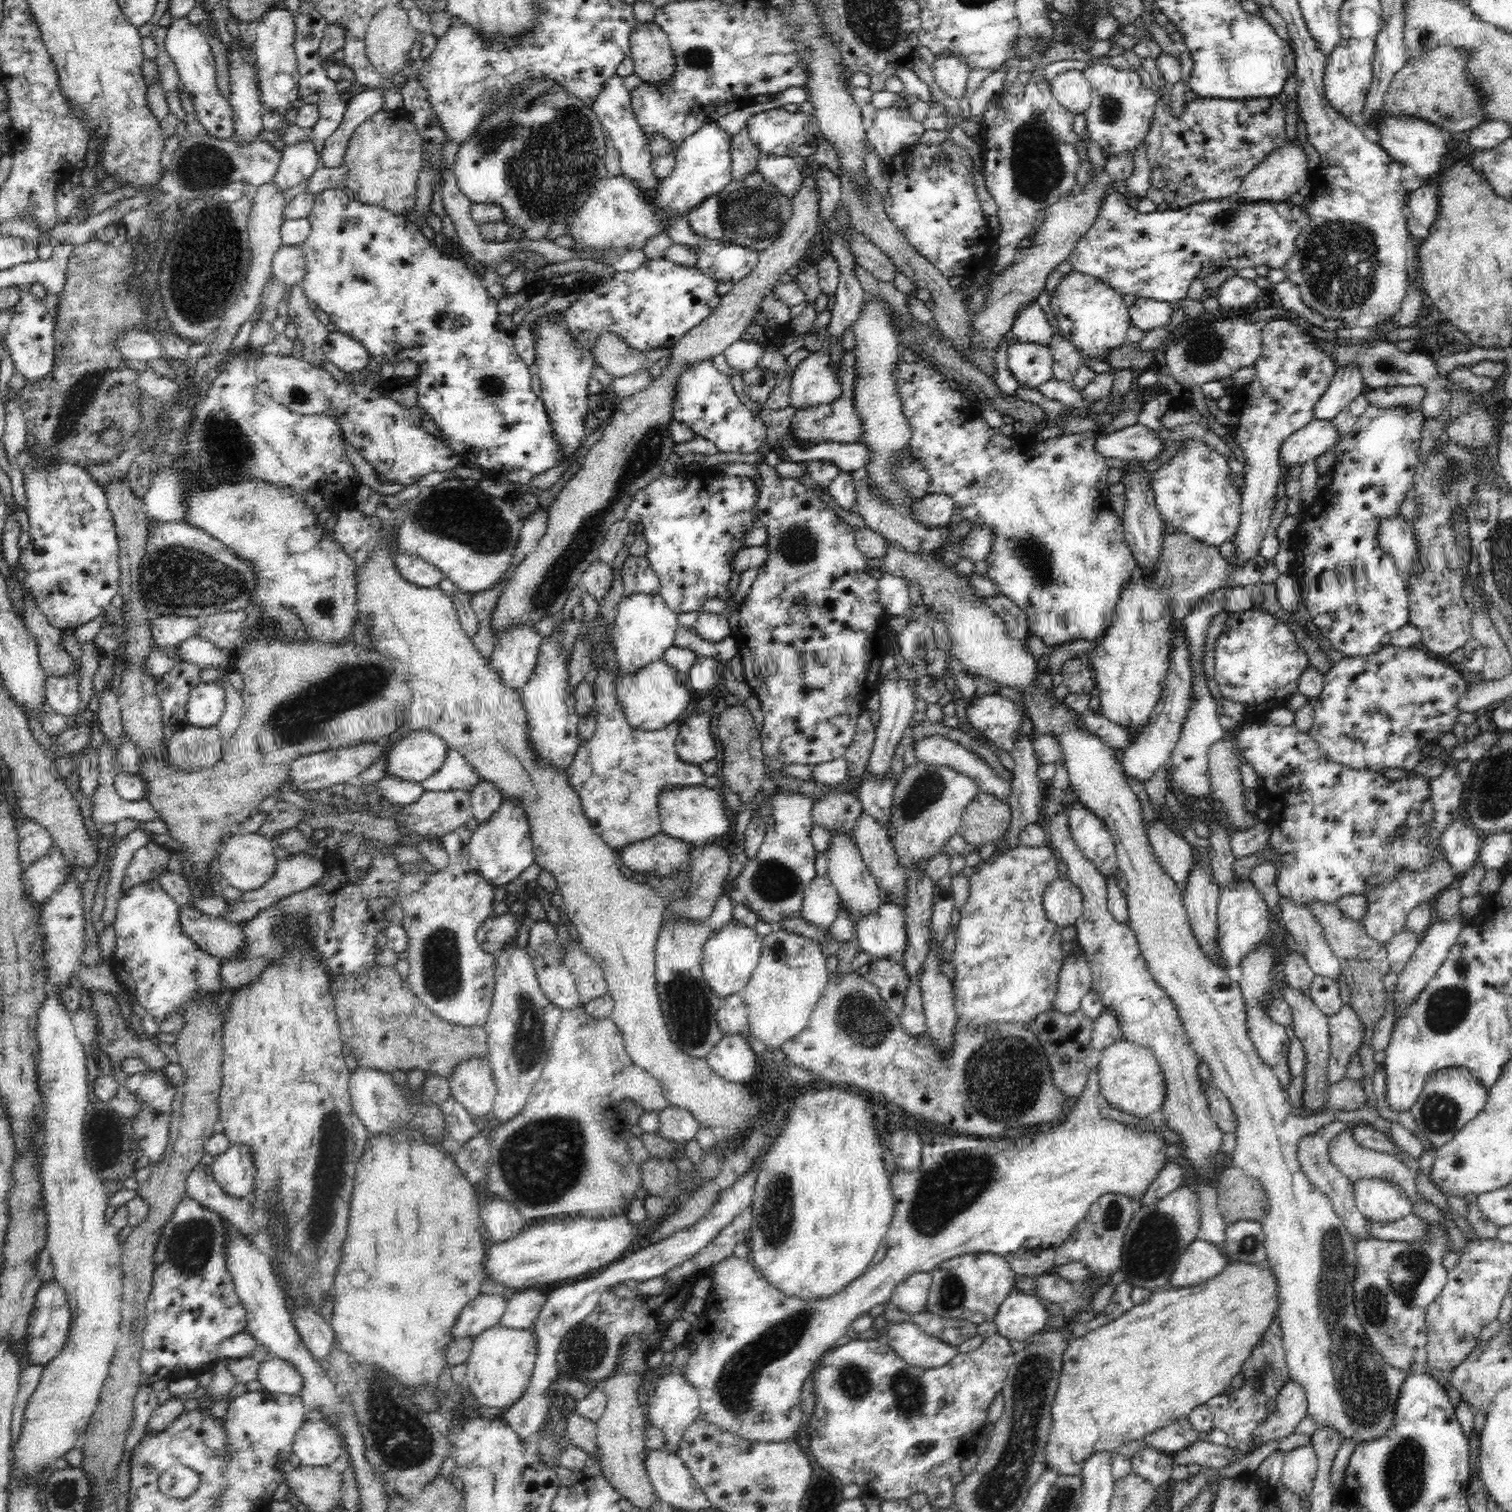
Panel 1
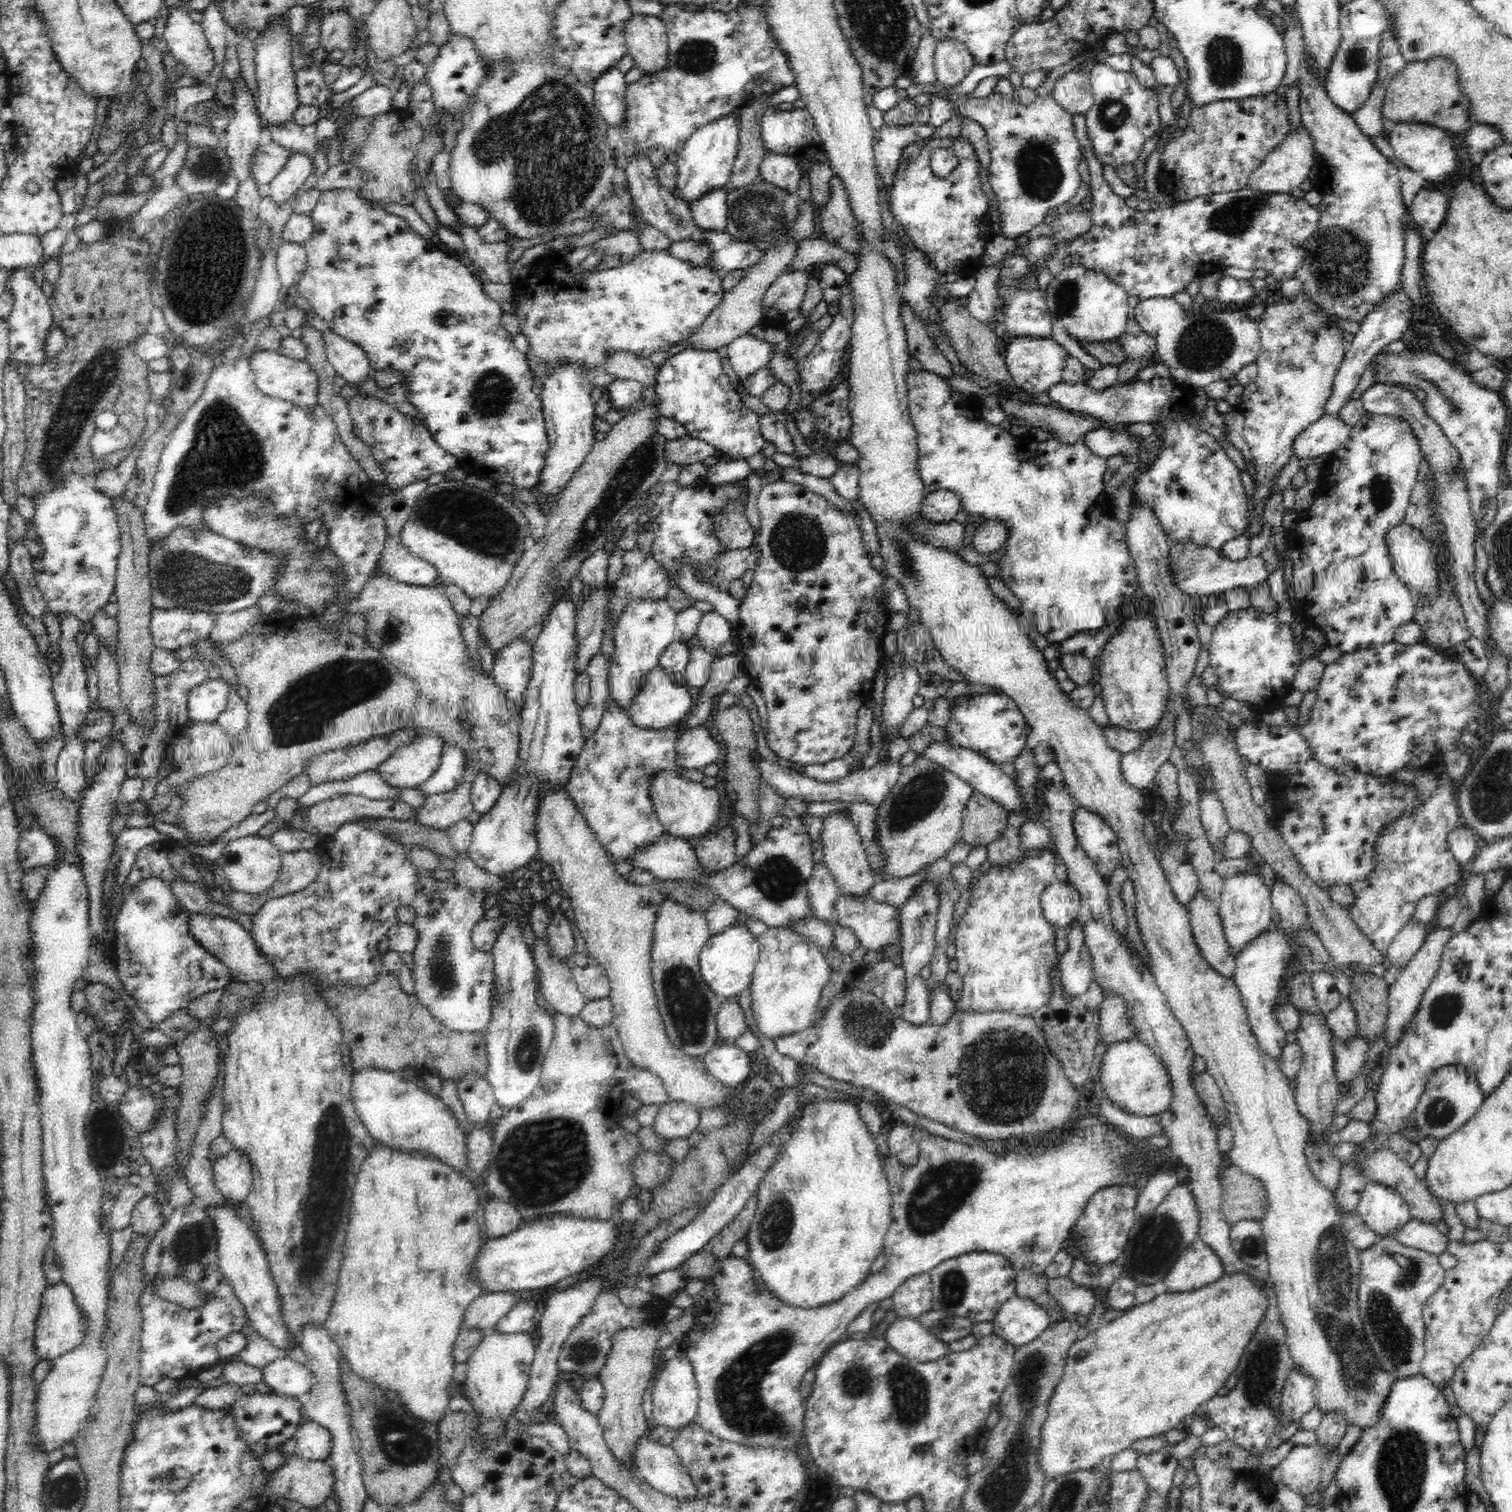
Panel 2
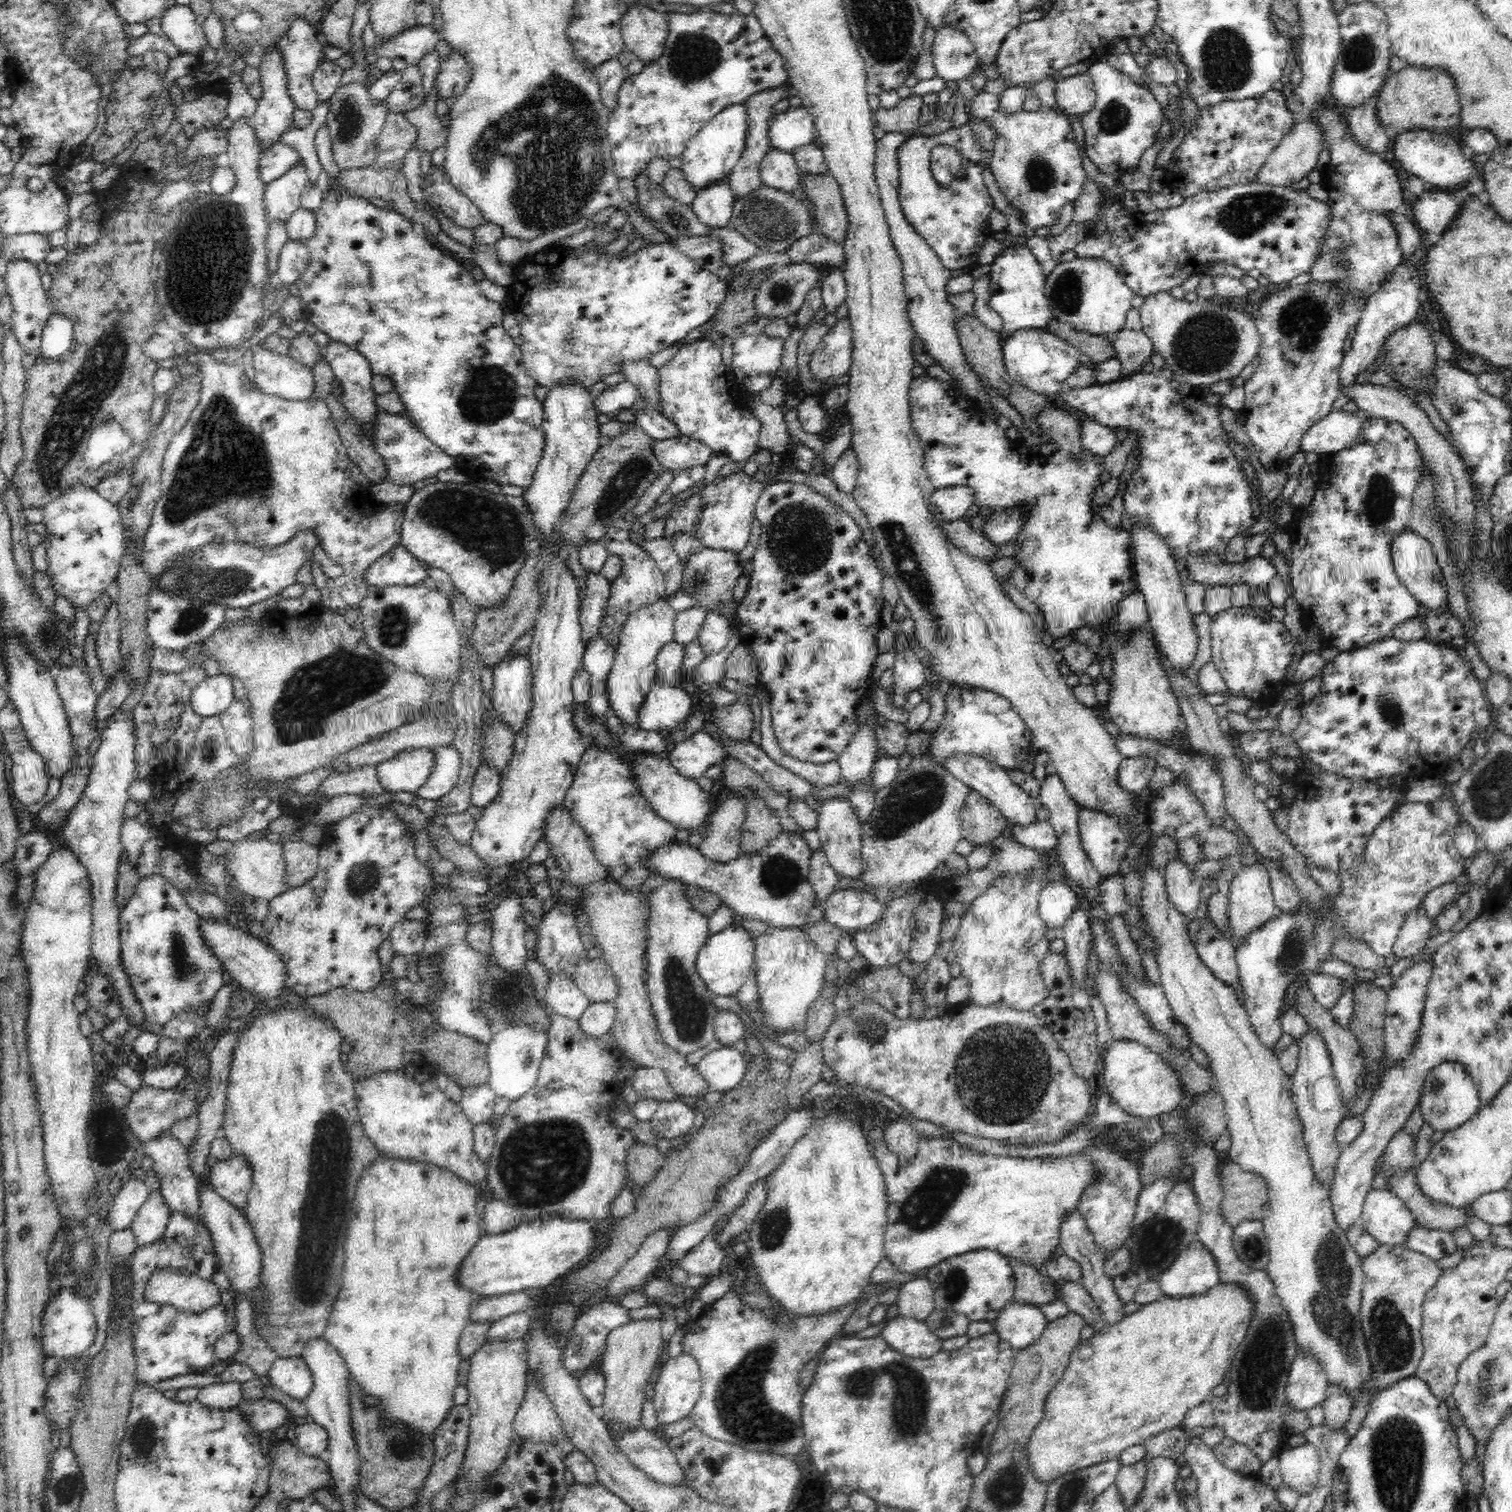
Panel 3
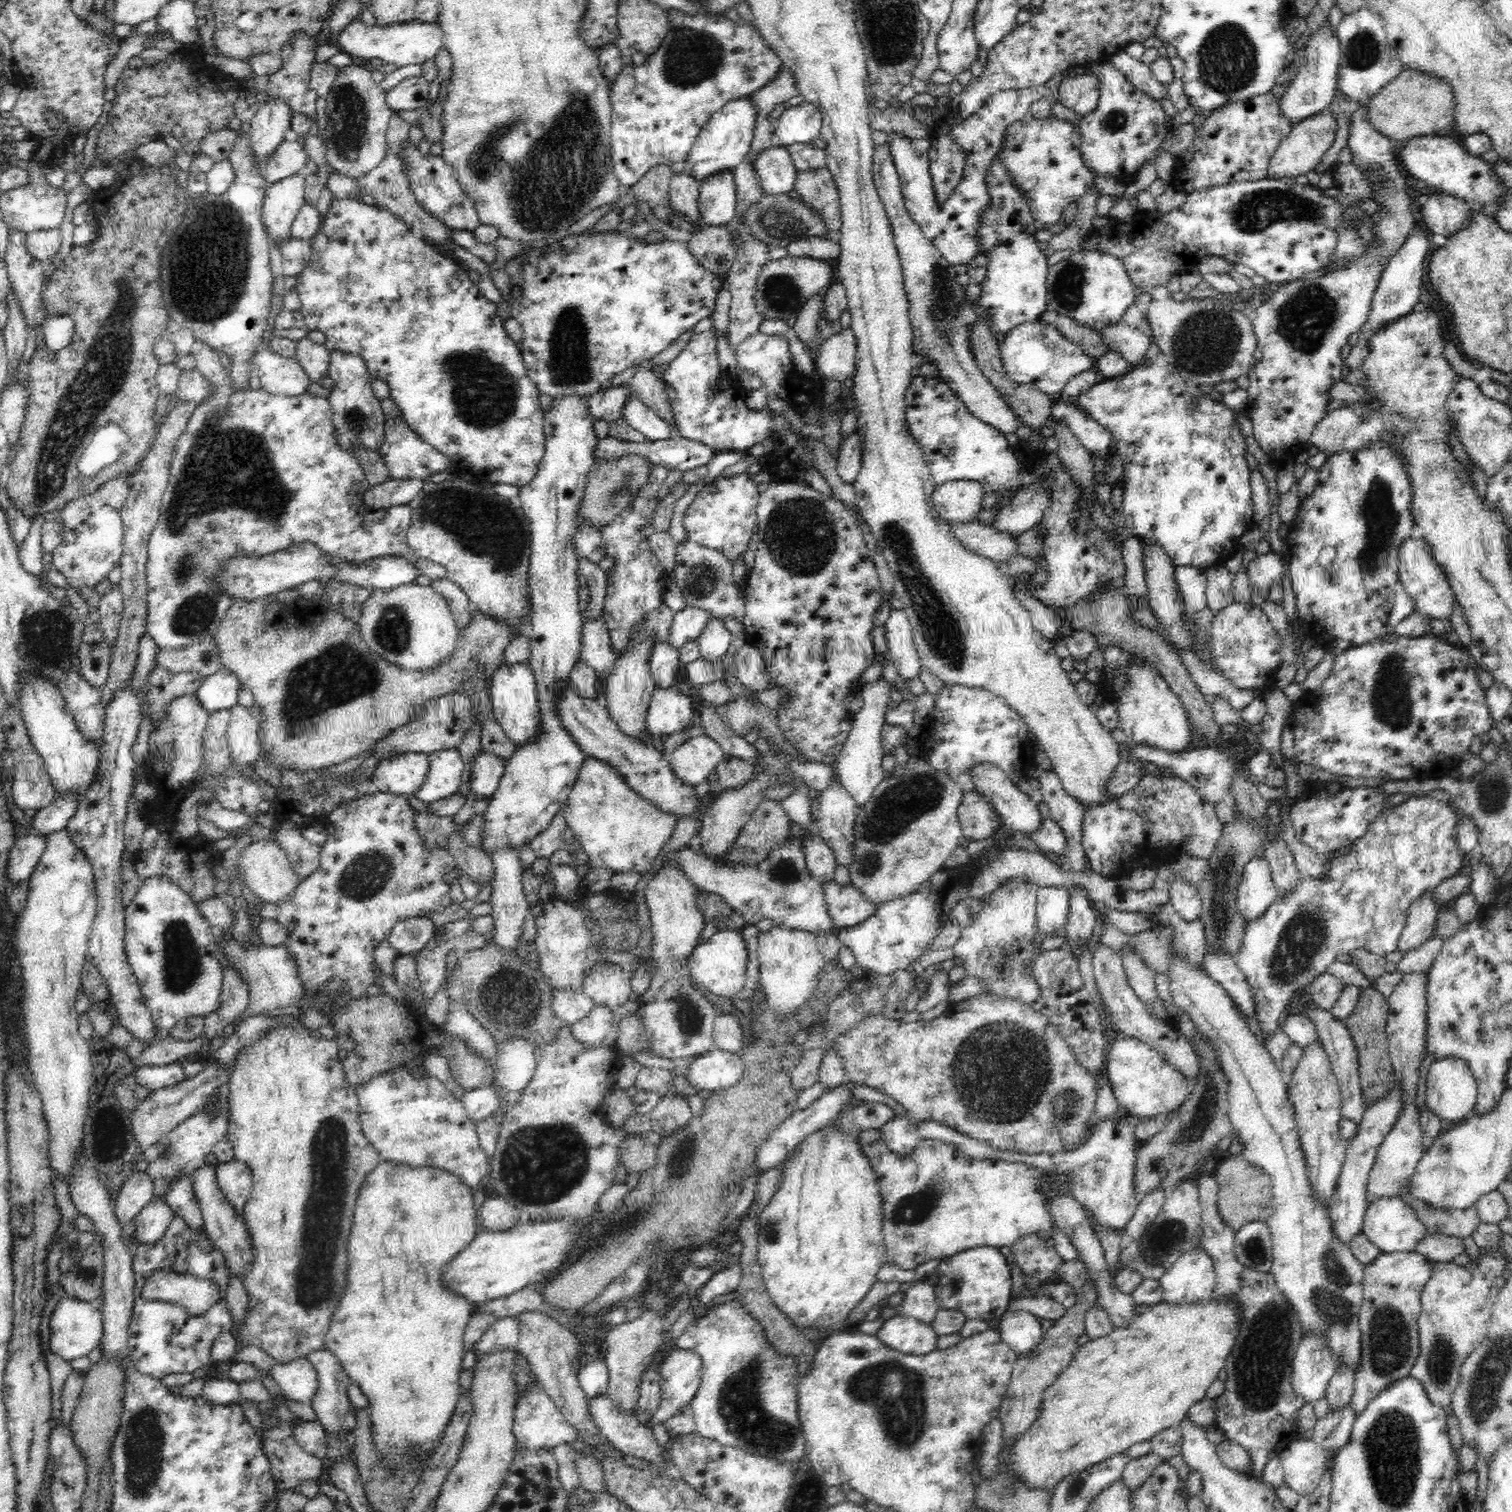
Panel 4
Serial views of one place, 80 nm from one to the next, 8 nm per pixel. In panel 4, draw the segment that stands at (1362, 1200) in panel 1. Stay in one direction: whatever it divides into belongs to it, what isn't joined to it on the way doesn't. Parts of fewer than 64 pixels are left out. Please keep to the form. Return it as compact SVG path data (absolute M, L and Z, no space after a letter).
M1383 1197L1368 1205L1361 1230L1380 1252L1414 1252L1418 1240L1429 1232L1416 1212L1399 1197Z

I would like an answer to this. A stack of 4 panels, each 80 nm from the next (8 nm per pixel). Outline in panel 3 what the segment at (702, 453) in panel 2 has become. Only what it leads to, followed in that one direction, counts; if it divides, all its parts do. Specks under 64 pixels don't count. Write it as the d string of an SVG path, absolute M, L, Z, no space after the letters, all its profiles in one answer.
M682 434L676 438L654 441L651 449L663 468L676 472L698 464L704 466L714 454L703 442Z

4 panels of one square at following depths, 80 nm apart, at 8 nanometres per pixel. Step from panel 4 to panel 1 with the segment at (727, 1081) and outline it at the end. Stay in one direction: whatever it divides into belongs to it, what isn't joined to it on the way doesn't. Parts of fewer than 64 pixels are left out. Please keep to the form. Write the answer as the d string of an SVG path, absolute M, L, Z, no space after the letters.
M745 1032L726 1034L706 1056L710 1069L728 1082L748 1084L756 1070L758 1054L752 1051L745 1038Z

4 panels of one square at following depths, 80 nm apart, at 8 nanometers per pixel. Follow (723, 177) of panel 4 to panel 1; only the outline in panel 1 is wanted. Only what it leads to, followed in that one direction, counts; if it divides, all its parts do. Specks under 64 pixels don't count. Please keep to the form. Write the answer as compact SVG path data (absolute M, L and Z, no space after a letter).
M718 195L709 196L688 214L688 221L694 233L709 240L724 238L724 225L720 221L722 205Z

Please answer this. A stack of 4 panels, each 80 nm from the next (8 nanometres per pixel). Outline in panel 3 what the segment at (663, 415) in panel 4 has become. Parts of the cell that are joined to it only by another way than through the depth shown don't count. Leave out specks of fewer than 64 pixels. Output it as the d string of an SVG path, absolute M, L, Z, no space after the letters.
M630 360L620 366L626 379L638 389L639 399L644 398L649 409L660 411L660 375L658 368L648 360Z

